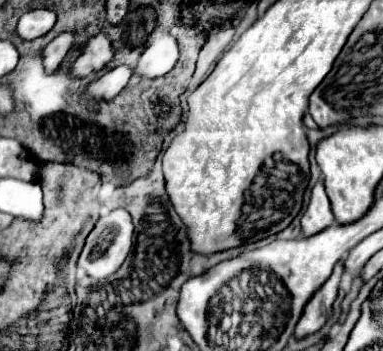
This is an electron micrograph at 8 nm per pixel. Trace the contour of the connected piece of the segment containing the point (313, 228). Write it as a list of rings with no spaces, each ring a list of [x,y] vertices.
[[[318,180],[316,186],[312,188],[308,208],[302,216],[302,234],[304,236],[318,234],[320,230],[324,230],[332,224],[334,224],[334,214],[332,214],[332,208],[330,208],[330,200],[324,192],[322,180]]]

